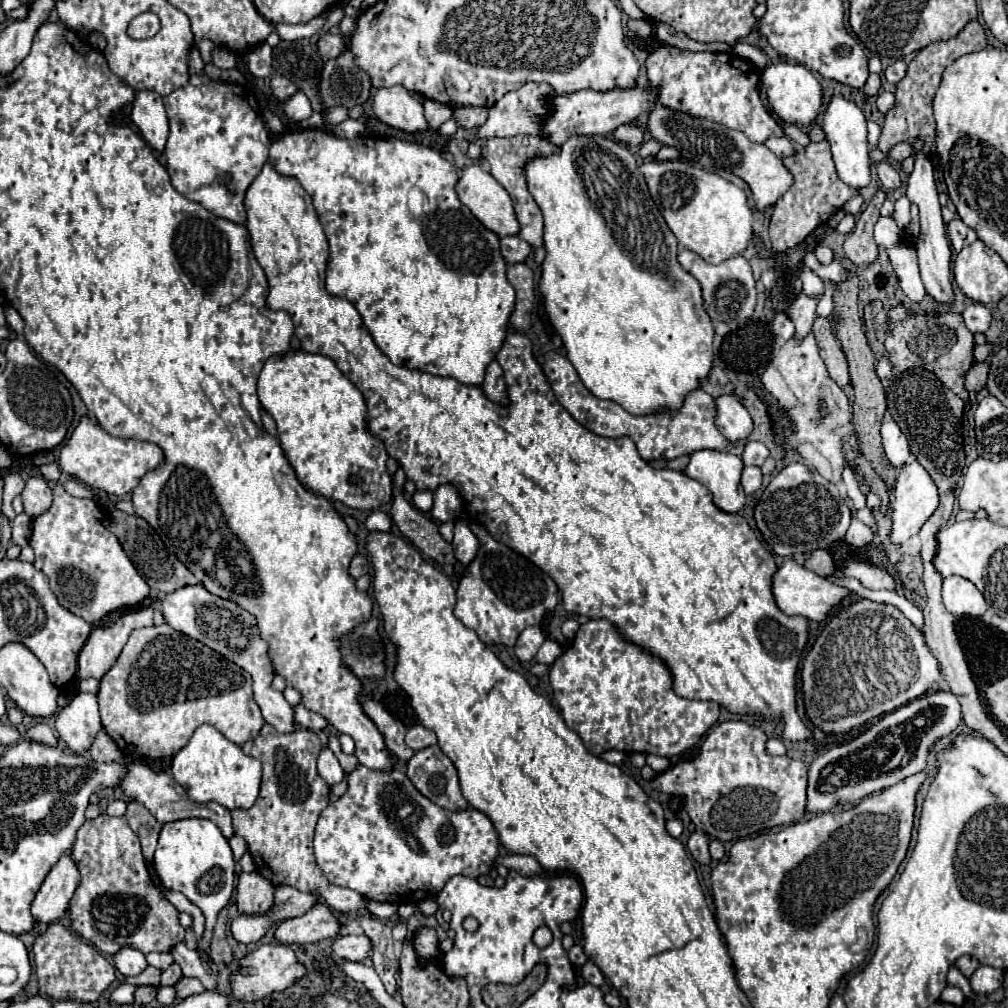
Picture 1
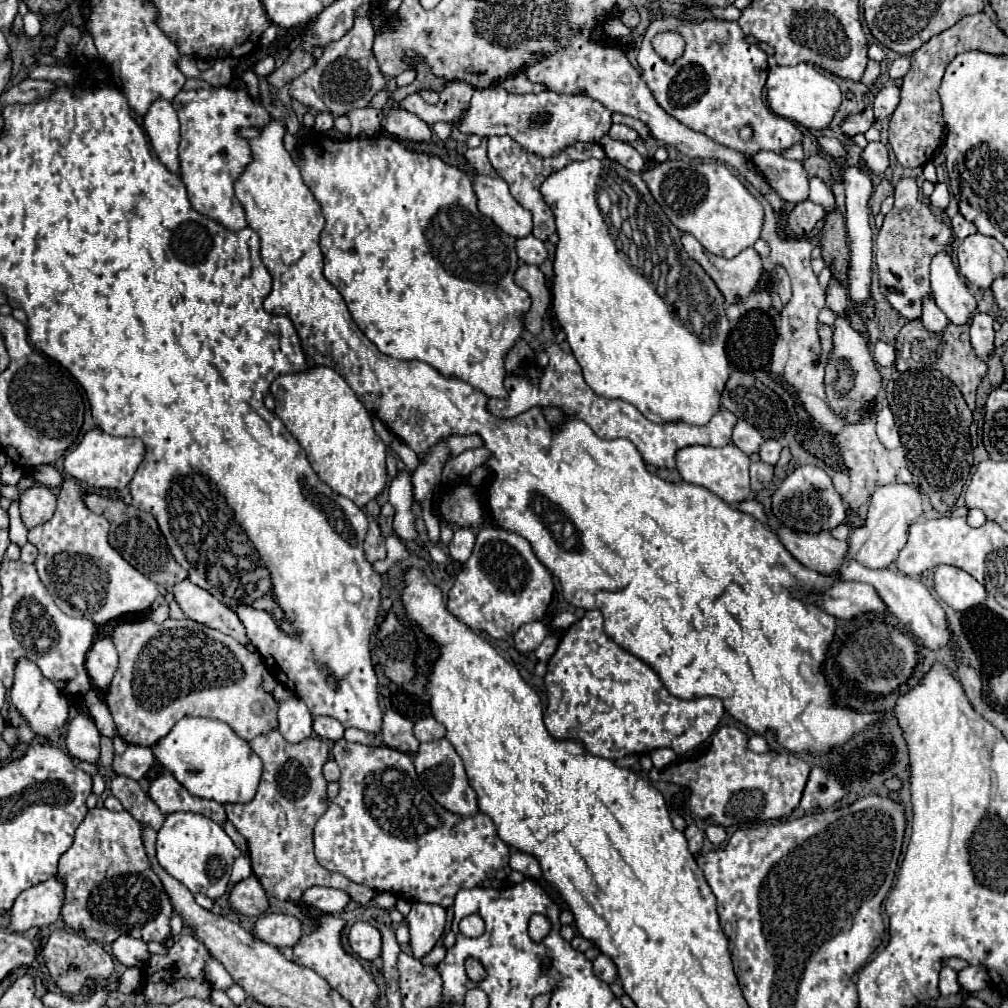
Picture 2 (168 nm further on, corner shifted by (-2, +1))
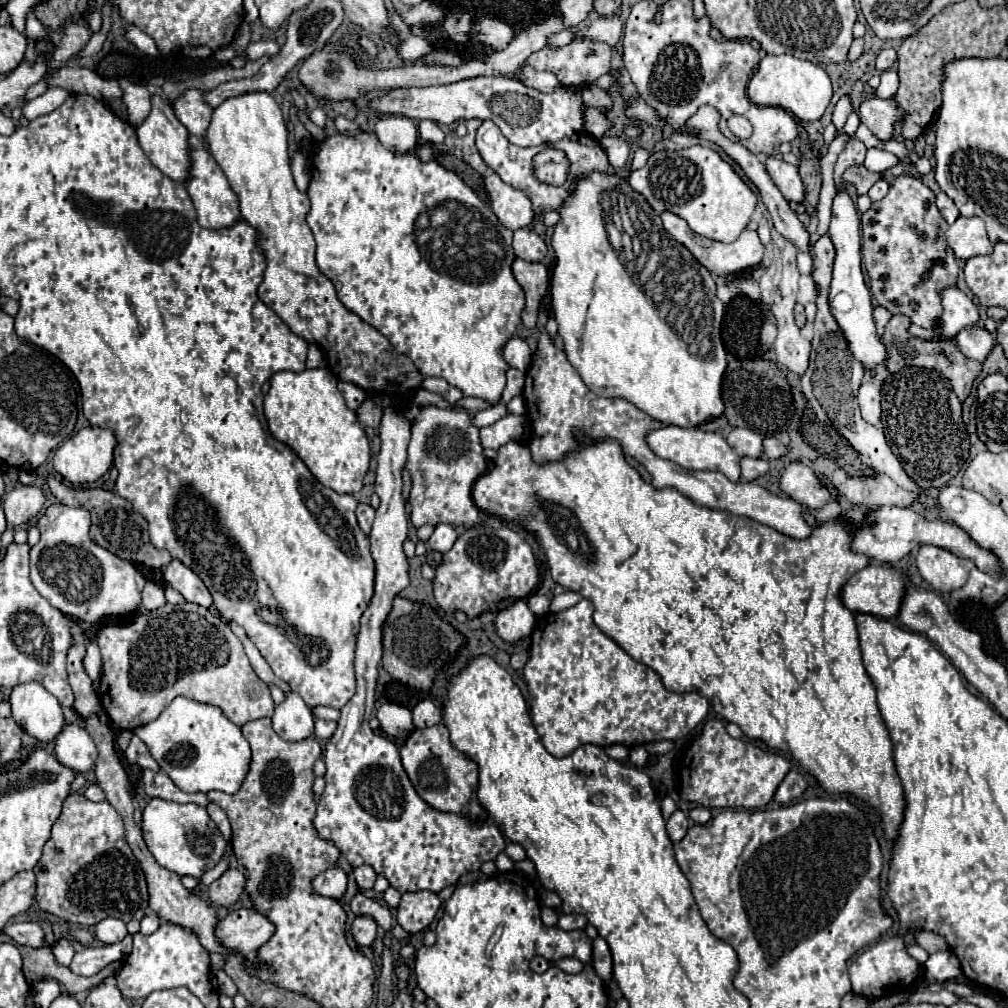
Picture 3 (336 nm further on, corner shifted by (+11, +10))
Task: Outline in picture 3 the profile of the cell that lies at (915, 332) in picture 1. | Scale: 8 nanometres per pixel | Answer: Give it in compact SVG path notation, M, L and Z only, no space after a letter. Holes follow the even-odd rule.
M894 315L886 329L884 329L884 335L882 335L882 341L886 343L888 347L888 371L890 373L898 373L902 371L904 367L924 367L924 369L936 369L940 371L942 375L946 375L952 383L952 389L954 393L958 395L960 401L964 401L970 391L972 391L972 383L974 379L978 377L978 373L982 371L982 363L978 361L970 361L966 357L962 357L962 353L958 353L958 347L954 345L954 339L946 339L946 341L922 341L922 339L916 339L908 333L908 327L910 327L910 321L906 321L906 317L898 317Z

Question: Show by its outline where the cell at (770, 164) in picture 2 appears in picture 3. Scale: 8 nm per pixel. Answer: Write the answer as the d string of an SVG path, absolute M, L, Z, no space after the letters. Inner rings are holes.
M766 159L766 169L776 183L776 187L782 191L786 201L802 203L804 201L804 185L798 175L798 169L790 163L784 163L780 159Z

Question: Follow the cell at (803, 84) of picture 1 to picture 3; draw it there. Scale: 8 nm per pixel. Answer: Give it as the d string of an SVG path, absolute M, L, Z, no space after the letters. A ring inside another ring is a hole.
M788 54L766 55L760 59L758 71L748 83L748 97L756 105L782 107L800 121L816 121L824 115L832 99L832 81L826 71L812 61L802 61Z

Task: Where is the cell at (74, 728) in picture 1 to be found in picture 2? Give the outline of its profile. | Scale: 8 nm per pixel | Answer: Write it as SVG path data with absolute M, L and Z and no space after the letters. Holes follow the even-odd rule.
M77 714L69 720L67 750L71 756L95 764L99 760L99 730L89 714Z

